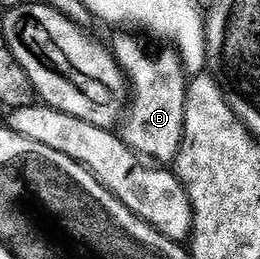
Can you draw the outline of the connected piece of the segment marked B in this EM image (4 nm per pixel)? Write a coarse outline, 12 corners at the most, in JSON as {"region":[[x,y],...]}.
{"region":[[118,30],[110,49],[132,83],[128,139],[171,165],[188,84],[172,50],[148,64]]}

